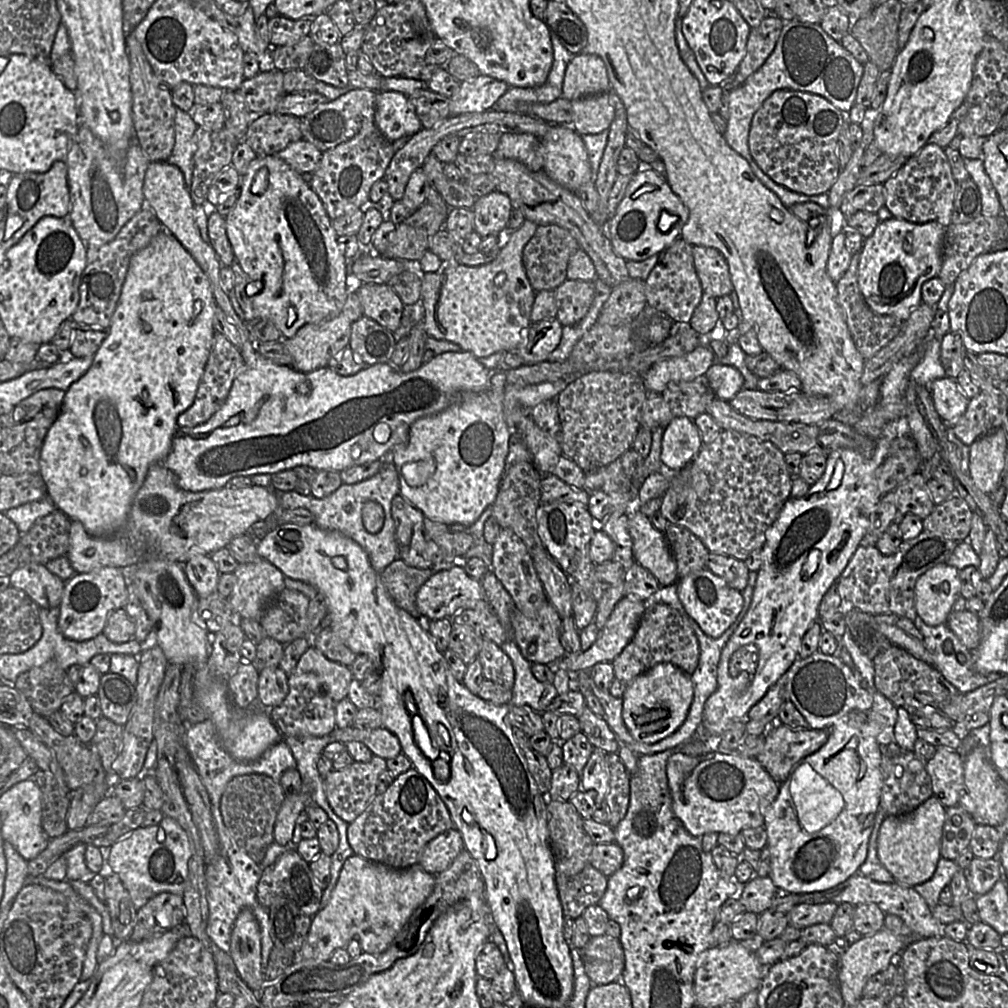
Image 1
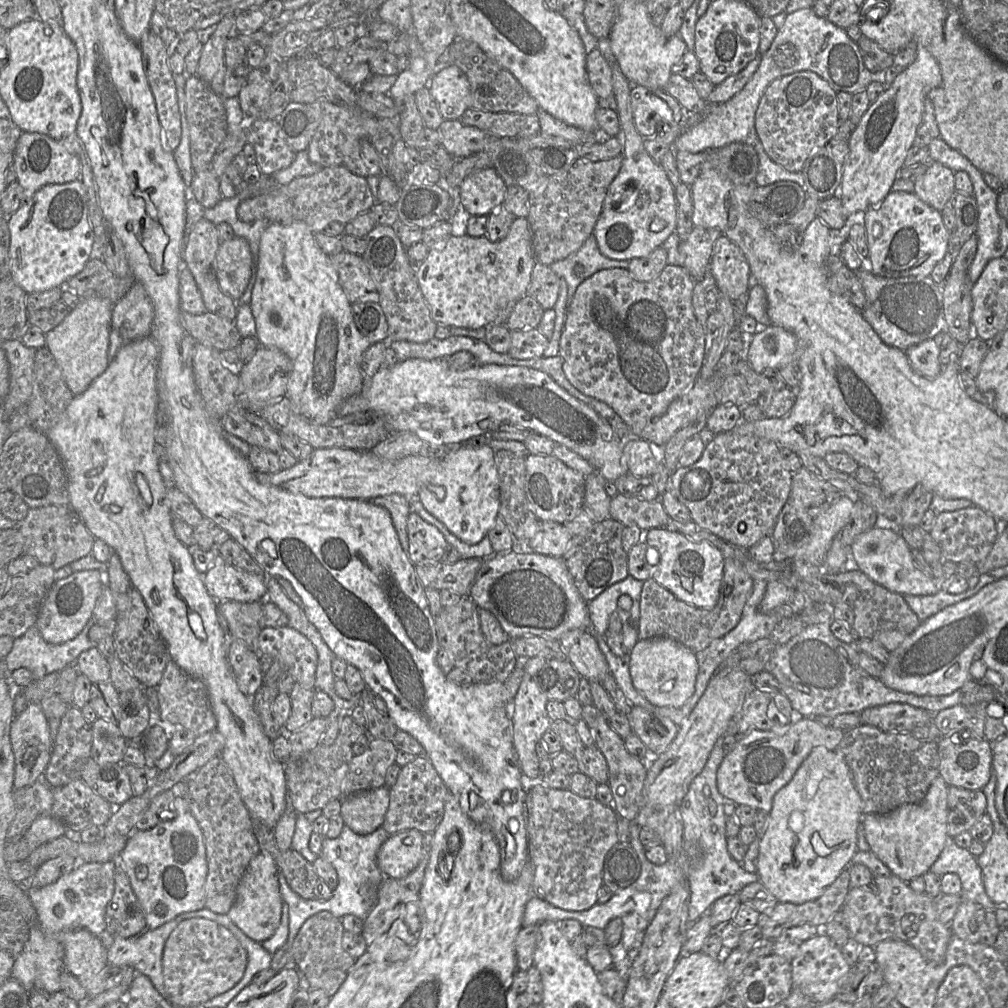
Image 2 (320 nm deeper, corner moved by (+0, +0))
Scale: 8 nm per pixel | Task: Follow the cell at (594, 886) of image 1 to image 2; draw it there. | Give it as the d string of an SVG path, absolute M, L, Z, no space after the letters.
M618 842L605 857L603 885L612 893L622 890L637 880L640 869L640 861L631 844Z

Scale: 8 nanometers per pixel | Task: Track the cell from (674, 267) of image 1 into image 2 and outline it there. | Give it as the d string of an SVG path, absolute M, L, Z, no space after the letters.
M693 226L690 235L680 240L678 250L683 257L682 267L694 282L706 278L713 246L720 234L721 232L715 228Z

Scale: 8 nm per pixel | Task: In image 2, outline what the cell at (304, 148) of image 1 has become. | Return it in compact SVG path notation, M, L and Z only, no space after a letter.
M249 120L246 131L247 142L255 149L256 164L262 175L270 176L294 161L296 152L286 142L277 120Z

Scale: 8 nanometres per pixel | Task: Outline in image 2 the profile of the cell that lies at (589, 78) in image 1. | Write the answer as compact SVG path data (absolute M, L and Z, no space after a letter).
M609 37L597 40L596 48L612 70L613 95L617 104L620 131L623 133L624 149L621 169L608 188L593 235L601 253L610 259L631 260L647 257L676 232L675 189L659 163L655 162L644 149L644 138L636 130L633 120L630 102L632 84L622 73L612 53Z

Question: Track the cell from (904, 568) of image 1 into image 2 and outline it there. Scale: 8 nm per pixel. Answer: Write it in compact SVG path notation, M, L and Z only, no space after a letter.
M974 505L957 511L936 515L930 536L939 545L943 560L954 563L971 561L979 563L990 553L999 534L1000 522L992 515Z

